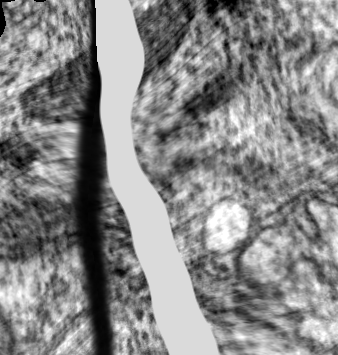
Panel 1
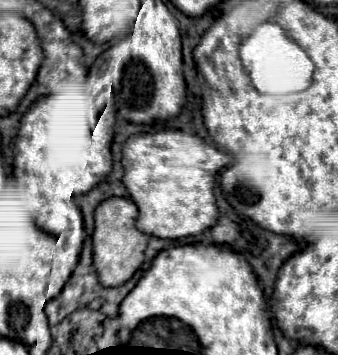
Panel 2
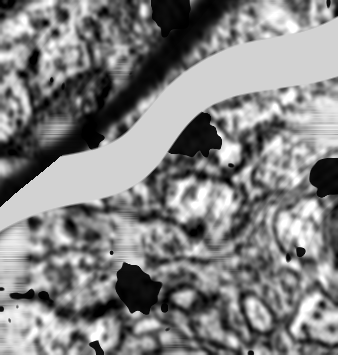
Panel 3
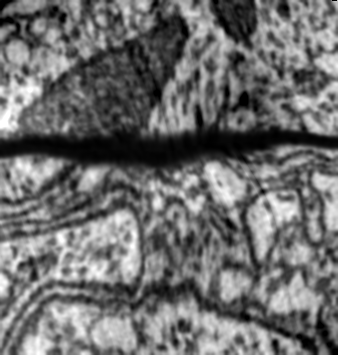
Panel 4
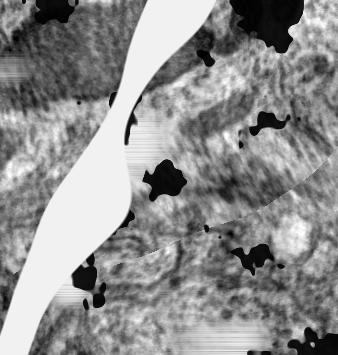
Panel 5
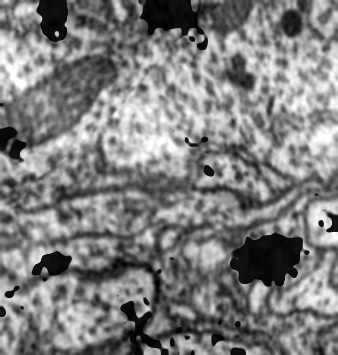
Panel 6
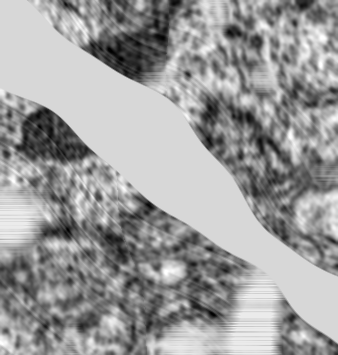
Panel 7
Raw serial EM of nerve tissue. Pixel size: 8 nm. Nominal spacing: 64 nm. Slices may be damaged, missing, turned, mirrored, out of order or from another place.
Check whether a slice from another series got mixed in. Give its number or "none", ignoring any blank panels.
2

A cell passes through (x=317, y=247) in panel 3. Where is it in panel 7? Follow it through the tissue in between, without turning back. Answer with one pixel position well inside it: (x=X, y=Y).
(x=327, y=215)

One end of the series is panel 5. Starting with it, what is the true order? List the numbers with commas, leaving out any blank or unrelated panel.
5, 1, 4, 7, 6, 3

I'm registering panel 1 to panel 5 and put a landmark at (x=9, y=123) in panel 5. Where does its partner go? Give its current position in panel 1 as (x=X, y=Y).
(x=30, y=128)

